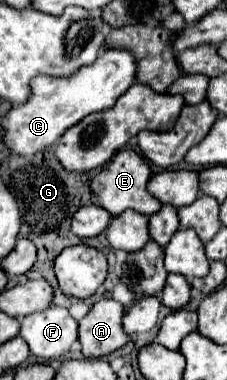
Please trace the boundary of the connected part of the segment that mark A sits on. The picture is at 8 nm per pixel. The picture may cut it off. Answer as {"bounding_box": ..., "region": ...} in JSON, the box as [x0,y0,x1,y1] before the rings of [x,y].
{"bounding_box":[78,300,130,358],"region":[[[98,300],[78,322],[78,340],[86,358],[102,358],[122,348],[130,338],[122,330],[124,306],[116,300]]]}

